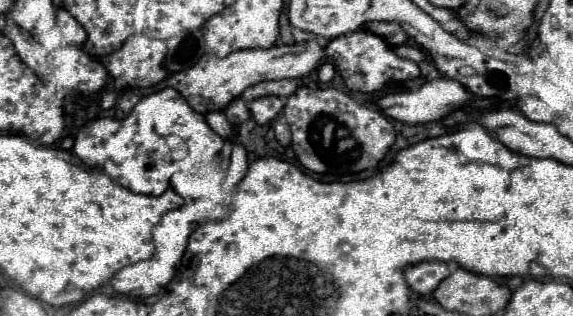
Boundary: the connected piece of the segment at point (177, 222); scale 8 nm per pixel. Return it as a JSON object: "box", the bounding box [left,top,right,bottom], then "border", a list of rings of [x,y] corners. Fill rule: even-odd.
{"box":[111,200,227,298],"border":[[[209,200],[205,202],[193,202],[193,204],[187,204],[187,206],[181,206],[177,210],[169,210],[159,224],[153,226],[153,244],[155,244],[155,252],[149,260],[143,260],[143,262],[137,262],[137,264],[131,264],[131,266],[125,266],[123,270],[119,270],[113,278],[111,278],[111,286],[121,292],[121,294],[127,294],[131,298],[141,298],[141,296],[155,296],[155,294],[161,294],[163,288],[169,284],[169,280],[175,276],[177,272],[177,266],[181,262],[181,256],[187,248],[187,238],[189,234],[201,226],[203,220],[217,220],[217,218],[223,218],[227,212],[223,206],[219,204],[211,204]]]}

